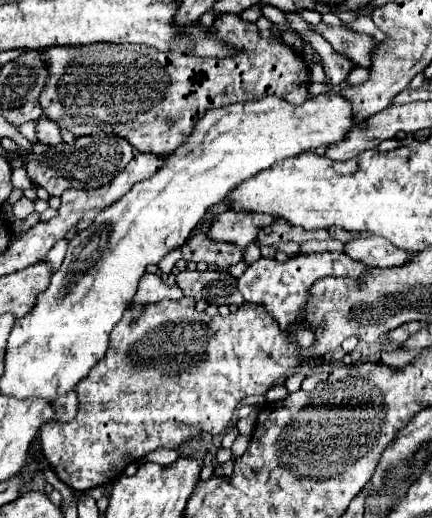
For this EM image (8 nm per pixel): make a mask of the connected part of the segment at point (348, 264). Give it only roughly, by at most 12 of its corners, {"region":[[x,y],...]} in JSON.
{"region":[[340,252],[260,258],[238,278],[246,302],[264,304],[310,348],[300,316],[324,276],[358,278],[366,264]]}

